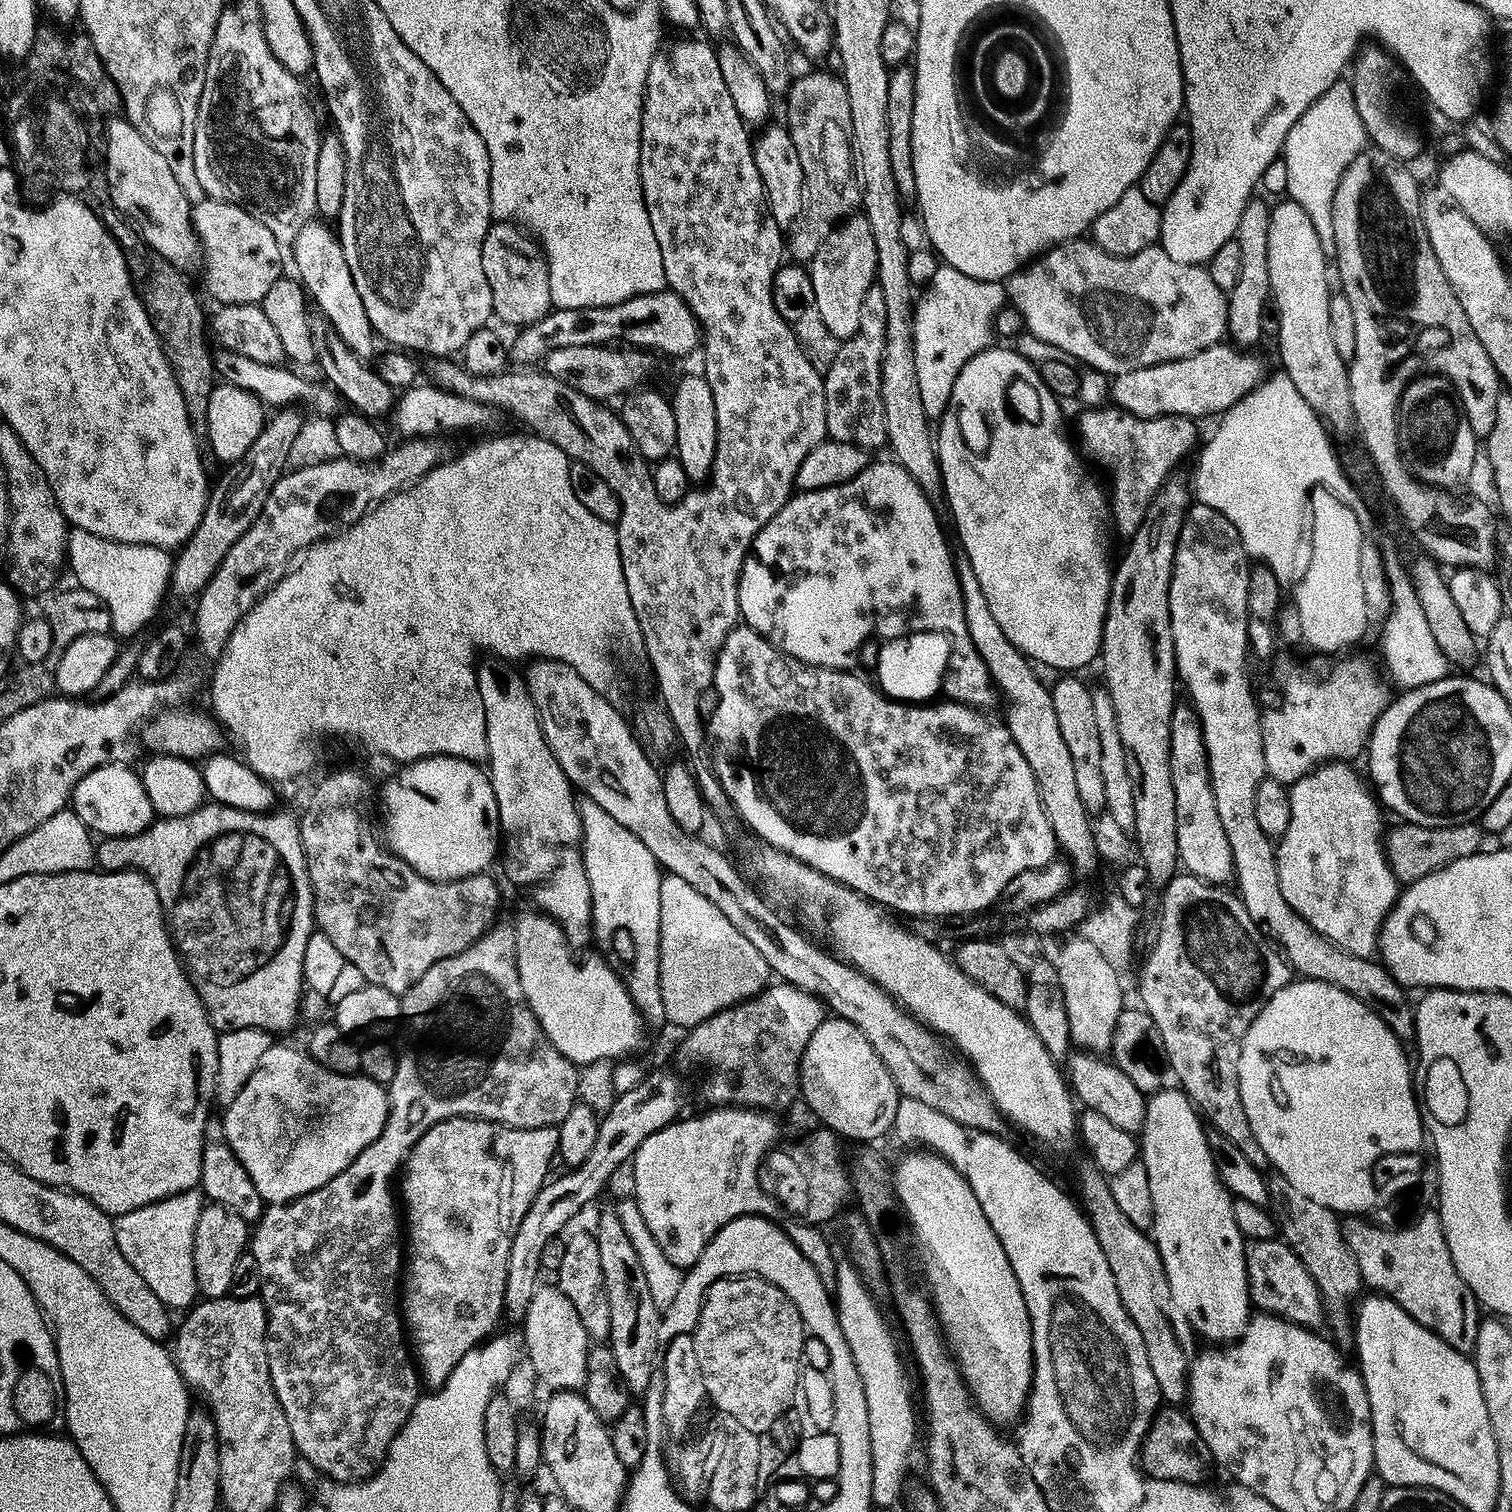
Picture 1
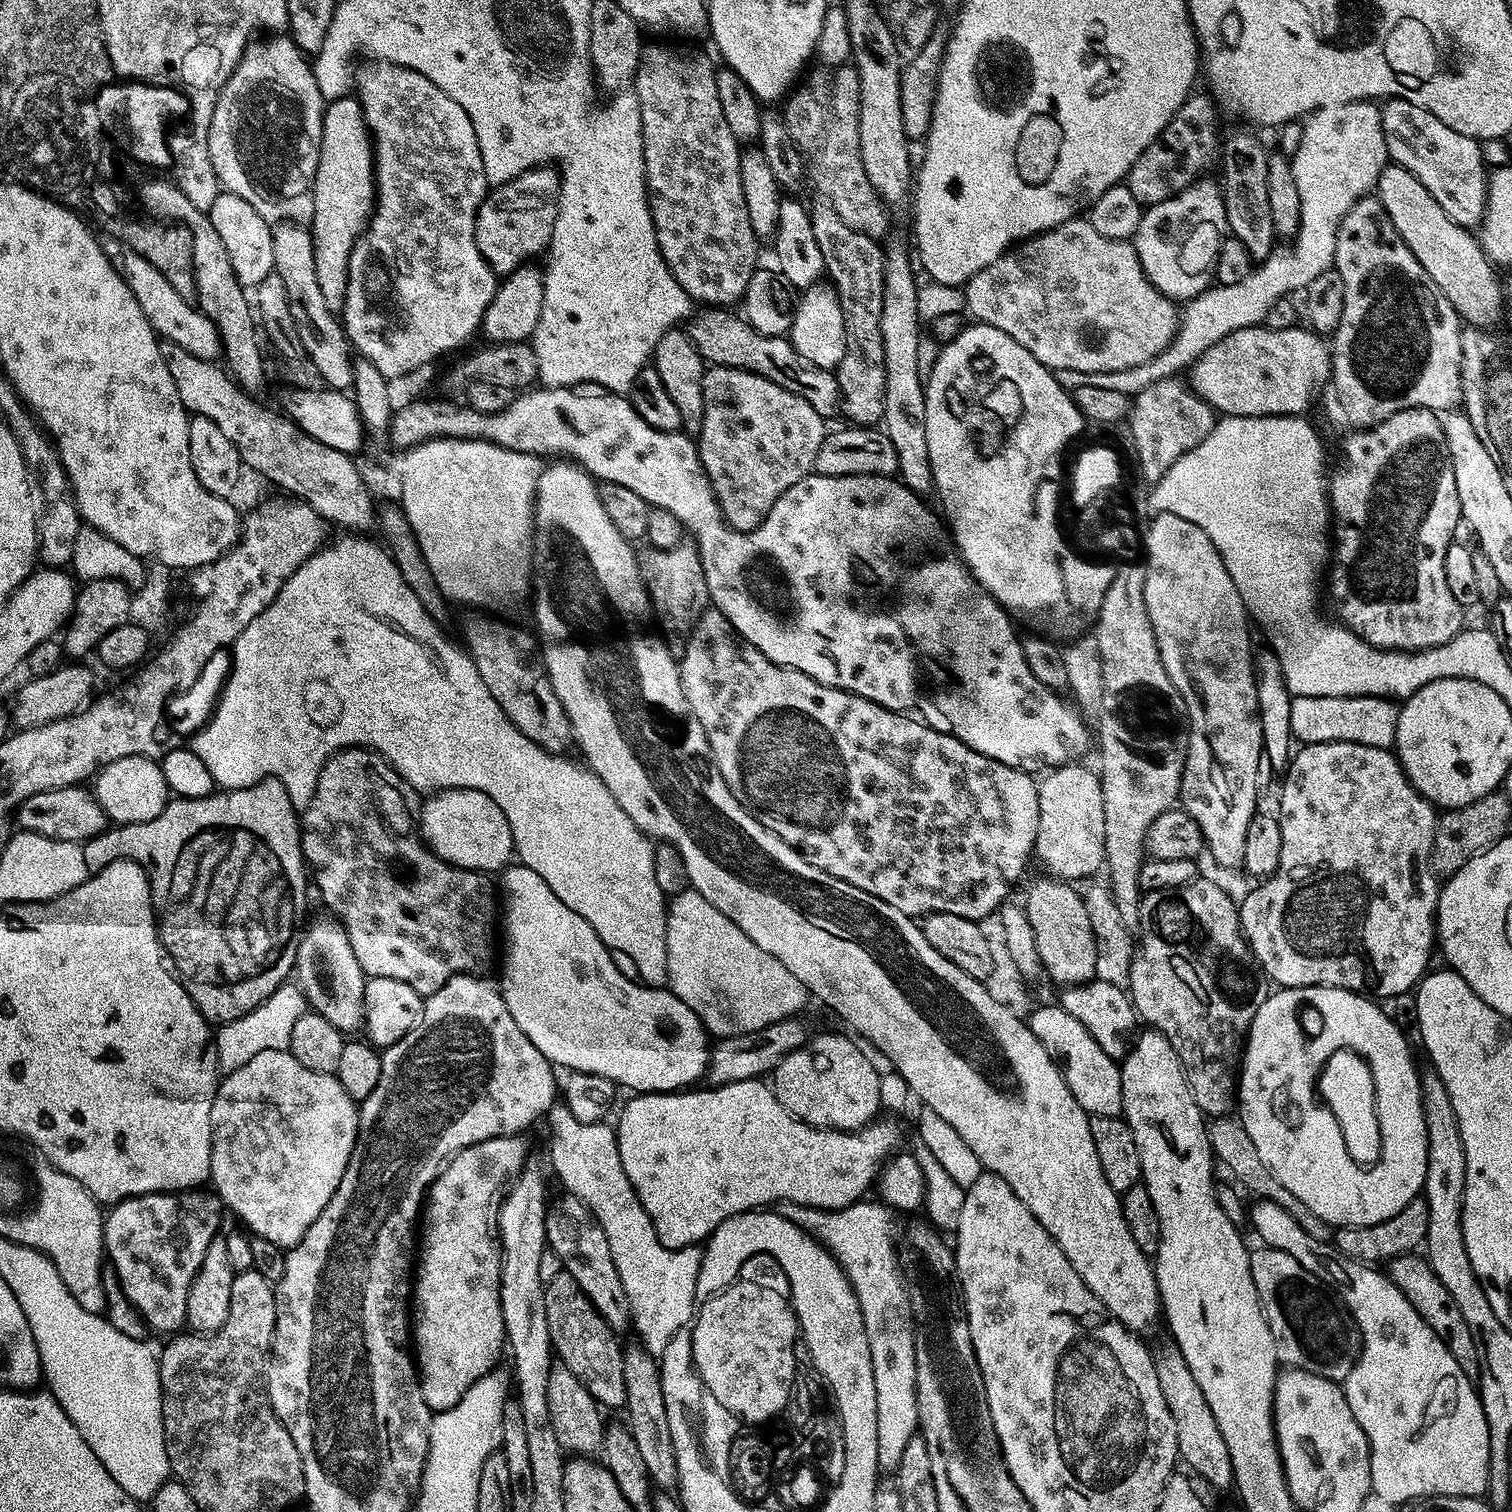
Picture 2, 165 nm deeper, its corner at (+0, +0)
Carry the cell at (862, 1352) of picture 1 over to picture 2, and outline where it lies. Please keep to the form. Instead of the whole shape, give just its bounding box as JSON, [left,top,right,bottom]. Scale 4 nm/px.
[778,1202,918,1470]

